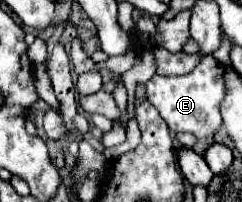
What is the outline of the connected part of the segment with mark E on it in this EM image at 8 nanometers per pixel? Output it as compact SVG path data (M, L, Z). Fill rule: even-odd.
M203 56L193 72L185 76L159 76L155 74L147 84L147 100L159 110L161 118L173 132L191 132L197 136L195 152L203 154L213 144L213 134L221 126L221 102L225 98L225 68L213 56Z

